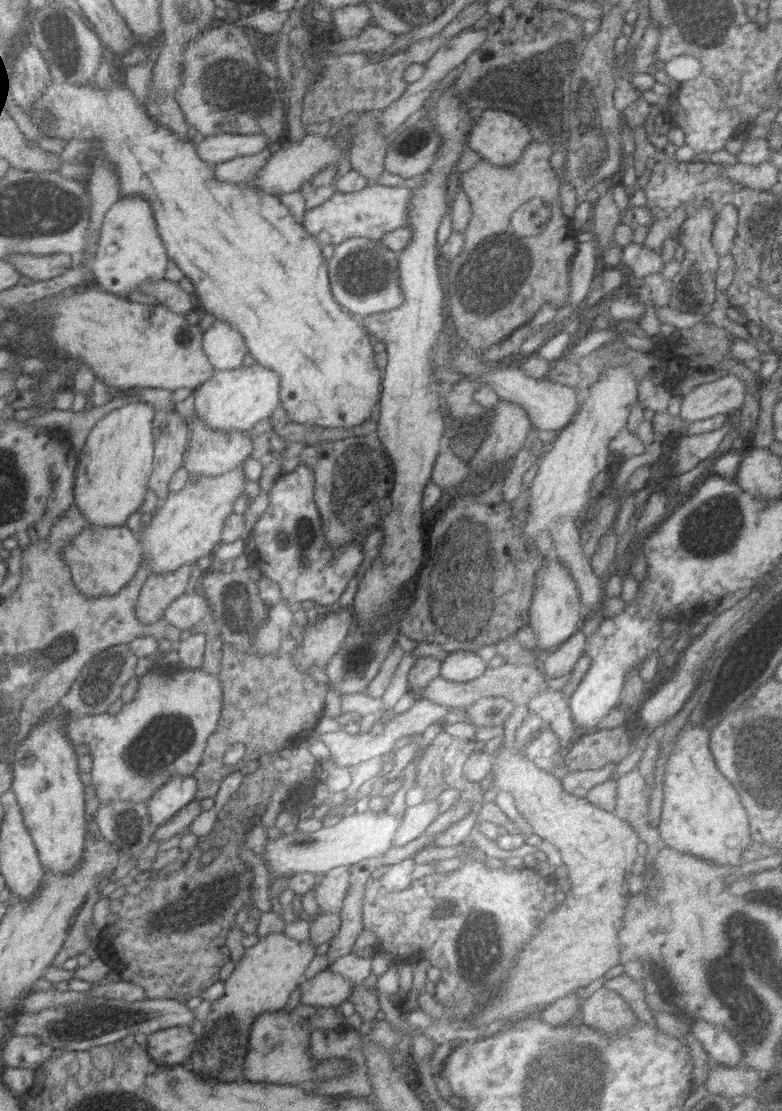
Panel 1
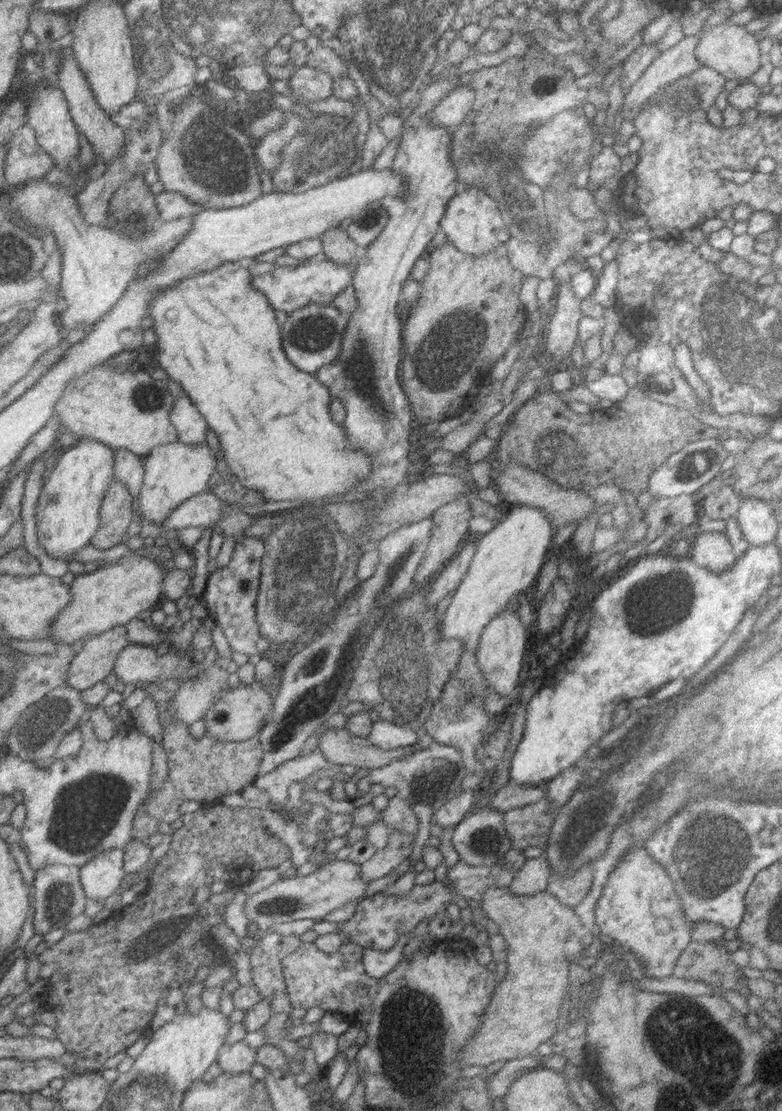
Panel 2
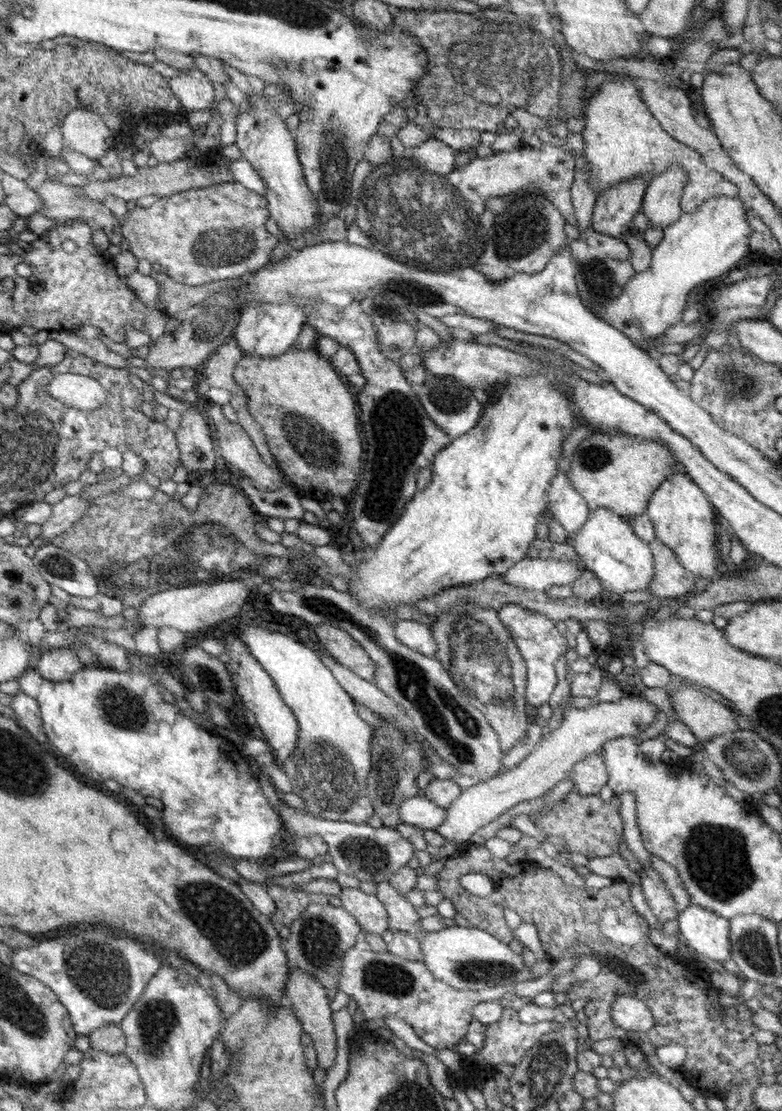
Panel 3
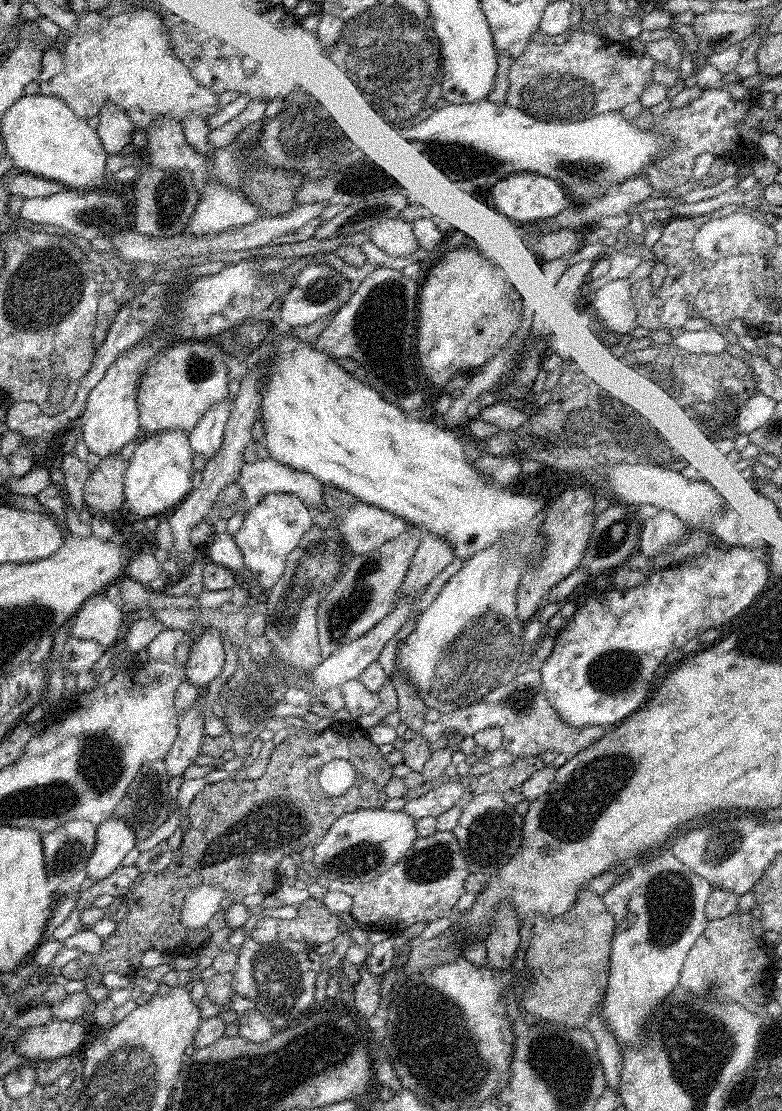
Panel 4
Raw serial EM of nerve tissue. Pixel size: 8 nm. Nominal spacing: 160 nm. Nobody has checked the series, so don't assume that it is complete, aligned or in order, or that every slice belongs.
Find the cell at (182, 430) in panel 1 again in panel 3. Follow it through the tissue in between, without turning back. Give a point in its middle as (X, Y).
(669, 581)

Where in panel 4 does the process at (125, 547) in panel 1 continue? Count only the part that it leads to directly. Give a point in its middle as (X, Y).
(0, 536)

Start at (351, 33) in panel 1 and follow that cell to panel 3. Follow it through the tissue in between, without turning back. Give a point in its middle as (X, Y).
(433, 156)

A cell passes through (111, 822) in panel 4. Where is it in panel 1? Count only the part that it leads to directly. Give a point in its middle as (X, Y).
(165, 805)

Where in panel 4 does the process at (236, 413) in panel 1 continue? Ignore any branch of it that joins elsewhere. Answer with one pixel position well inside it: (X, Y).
(159, 477)

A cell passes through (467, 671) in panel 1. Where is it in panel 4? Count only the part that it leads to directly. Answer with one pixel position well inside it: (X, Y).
(357, 701)

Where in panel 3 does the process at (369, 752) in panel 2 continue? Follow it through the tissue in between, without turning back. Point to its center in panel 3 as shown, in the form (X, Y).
(583, 729)

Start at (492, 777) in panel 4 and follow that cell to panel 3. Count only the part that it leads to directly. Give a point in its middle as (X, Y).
(290, 903)

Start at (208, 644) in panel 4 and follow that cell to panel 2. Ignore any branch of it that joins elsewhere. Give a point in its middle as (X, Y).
(239, 714)

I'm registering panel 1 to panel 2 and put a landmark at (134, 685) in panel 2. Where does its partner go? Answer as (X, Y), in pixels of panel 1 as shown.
(191, 631)

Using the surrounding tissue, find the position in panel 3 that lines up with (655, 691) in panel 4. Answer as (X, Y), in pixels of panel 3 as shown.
(154, 822)

